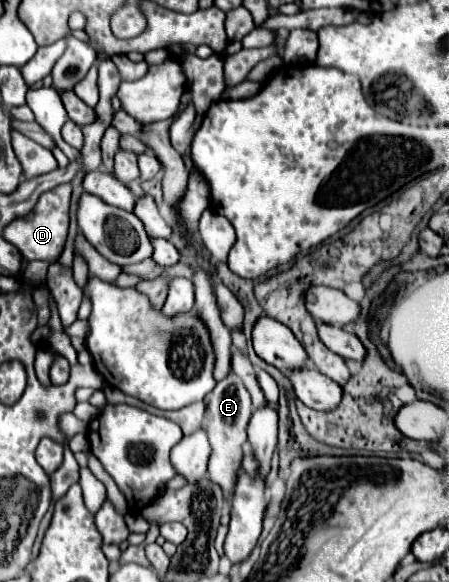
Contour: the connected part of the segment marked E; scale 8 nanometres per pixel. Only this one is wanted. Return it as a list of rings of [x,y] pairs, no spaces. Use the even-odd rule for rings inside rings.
[[[229,373],[207,395],[205,403],[207,403],[207,409],[205,409],[207,435],[213,449],[209,459],[209,479],[223,487],[225,499],[229,501],[231,489],[235,485],[235,465],[239,465],[239,457],[243,455],[243,443],[247,439],[247,423],[251,417],[251,395],[239,377],[235,373]]]

